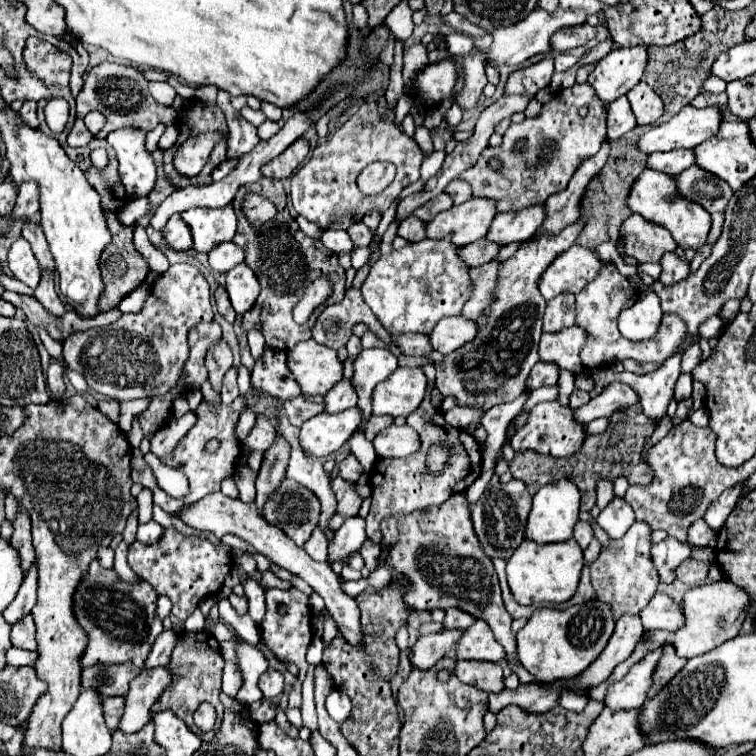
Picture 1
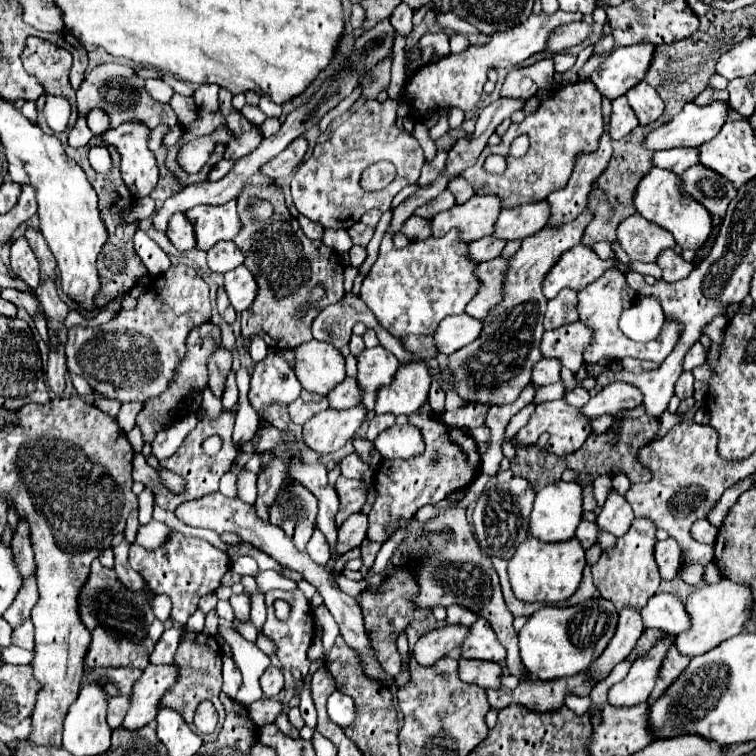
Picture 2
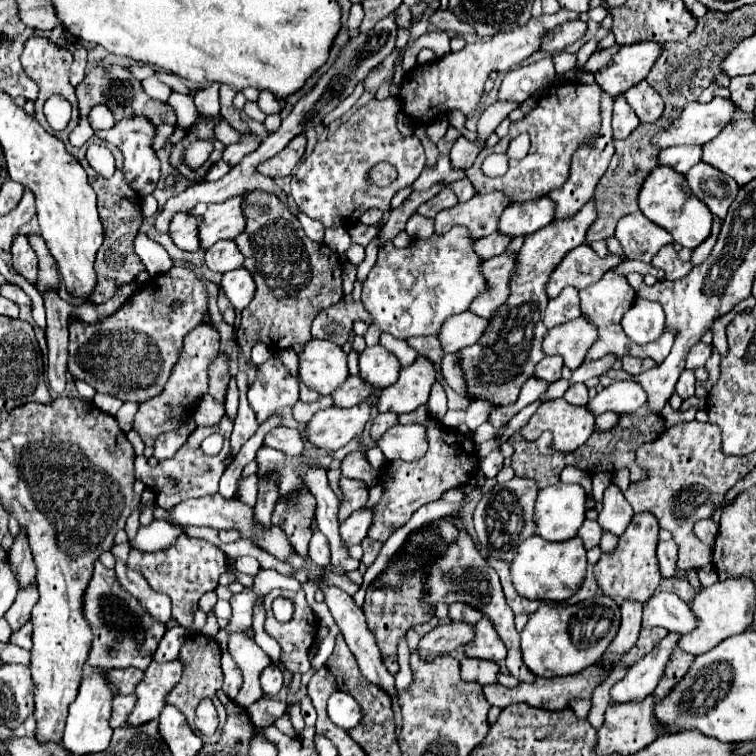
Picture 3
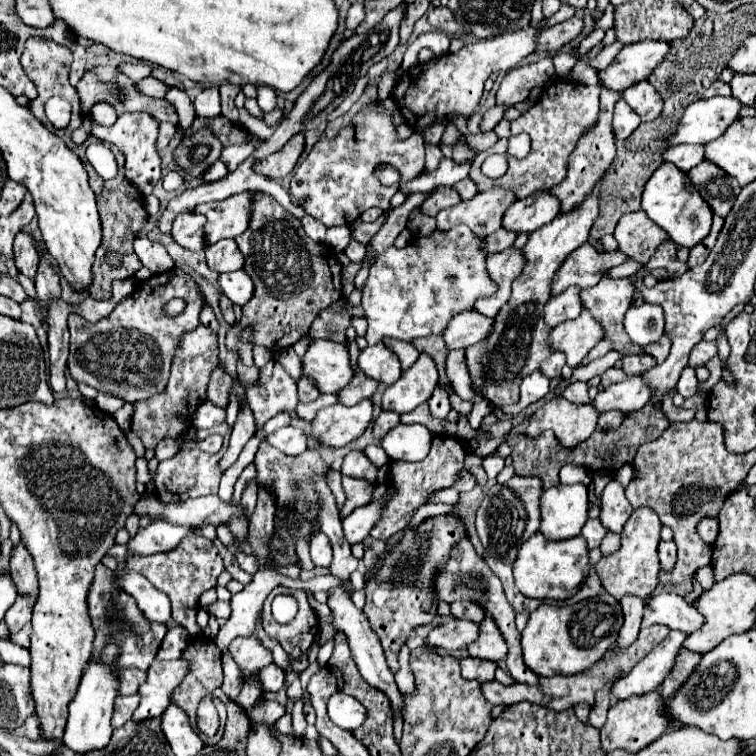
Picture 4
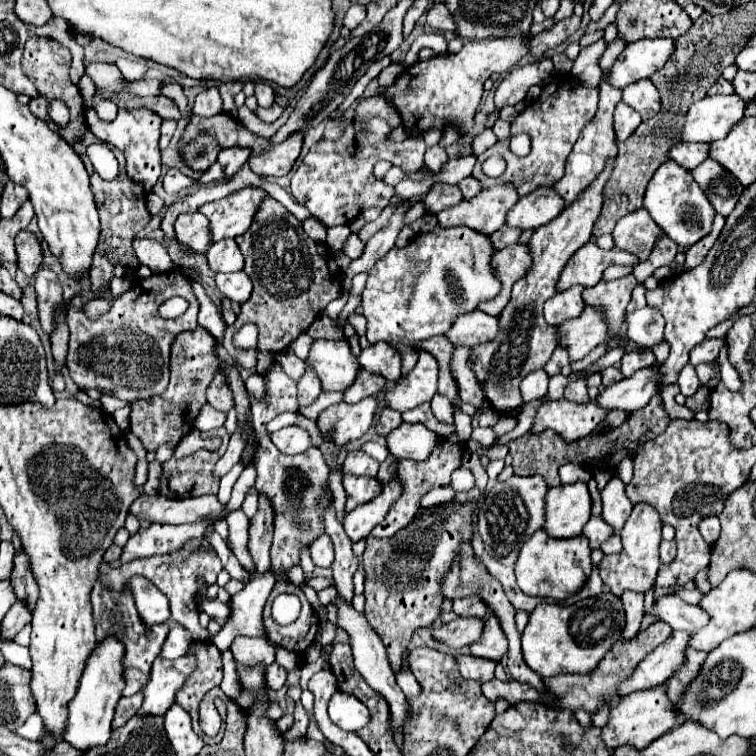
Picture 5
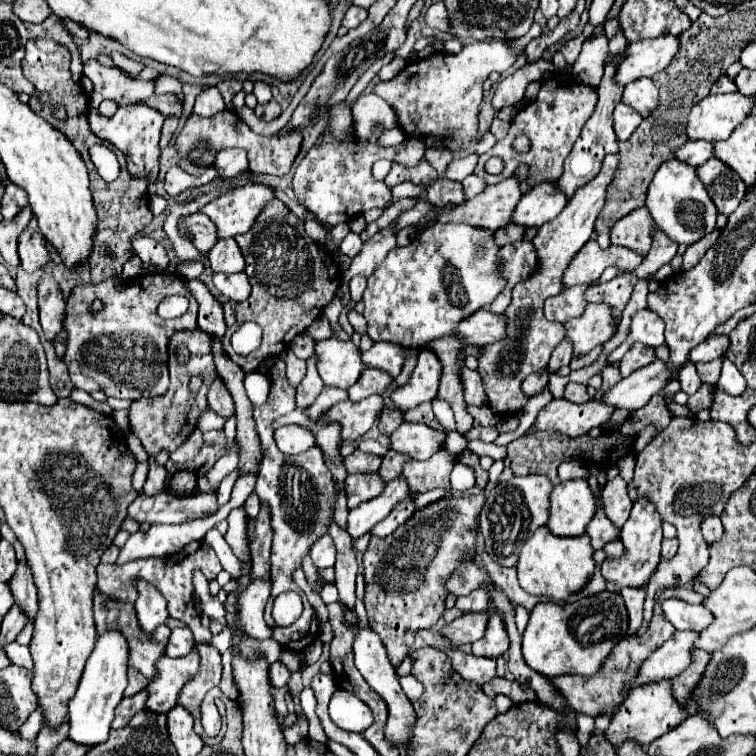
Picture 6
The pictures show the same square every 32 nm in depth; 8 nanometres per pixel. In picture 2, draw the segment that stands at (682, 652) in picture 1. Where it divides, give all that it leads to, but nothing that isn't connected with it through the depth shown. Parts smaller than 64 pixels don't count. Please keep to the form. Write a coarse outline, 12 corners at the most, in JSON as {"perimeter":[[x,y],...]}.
{"perimeter":[[722,578],[690,592],[680,654],[698,656],[742,632],[748,586]]}

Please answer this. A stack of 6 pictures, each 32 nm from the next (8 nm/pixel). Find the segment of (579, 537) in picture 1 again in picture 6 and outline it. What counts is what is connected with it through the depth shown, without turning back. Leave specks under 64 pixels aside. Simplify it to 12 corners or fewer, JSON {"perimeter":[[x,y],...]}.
{"perimeter":[[599,486],[601,508],[586,526],[592,548],[600,550],[618,538],[620,530],[606,520]]}

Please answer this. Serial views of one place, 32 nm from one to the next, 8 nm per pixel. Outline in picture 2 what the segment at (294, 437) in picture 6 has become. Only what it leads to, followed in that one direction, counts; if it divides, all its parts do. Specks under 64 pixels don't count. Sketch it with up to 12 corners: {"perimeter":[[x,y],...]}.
{"perimeter":[[264,424],[254,436],[256,452],[270,450],[274,442],[286,440],[278,428]]}

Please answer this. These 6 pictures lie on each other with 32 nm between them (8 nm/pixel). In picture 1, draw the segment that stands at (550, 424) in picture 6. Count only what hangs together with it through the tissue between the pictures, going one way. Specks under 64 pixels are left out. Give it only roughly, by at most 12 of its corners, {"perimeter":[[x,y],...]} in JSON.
{"perimeter":[[560,402],[536,404],[514,452],[572,456],[584,428]]}

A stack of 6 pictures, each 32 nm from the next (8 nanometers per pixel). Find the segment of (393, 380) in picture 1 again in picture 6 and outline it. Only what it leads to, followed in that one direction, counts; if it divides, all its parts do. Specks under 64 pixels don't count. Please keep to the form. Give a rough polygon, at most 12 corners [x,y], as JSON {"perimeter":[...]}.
{"perimeter":[[420,350],[408,382],[388,398],[406,412],[434,400],[440,384],[436,354]]}

